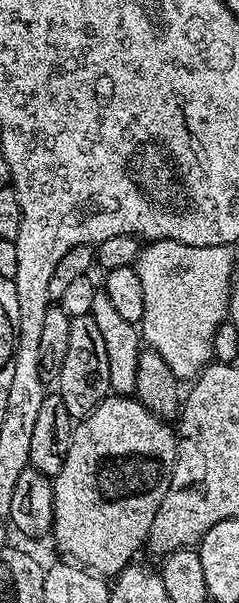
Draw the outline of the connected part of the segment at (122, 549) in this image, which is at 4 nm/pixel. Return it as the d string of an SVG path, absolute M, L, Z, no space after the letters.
M109 395L94 407L89 417L83 418L73 428L66 463L62 463L62 471L58 471L52 483L54 519L50 537L56 540L65 558L108 579L115 578L127 565L133 564L135 557L132 556L145 548L150 523L154 523L154 515L158 515L158 507L162 499L166 499L176 462L177 440L173 426L150 415L135 396Z

